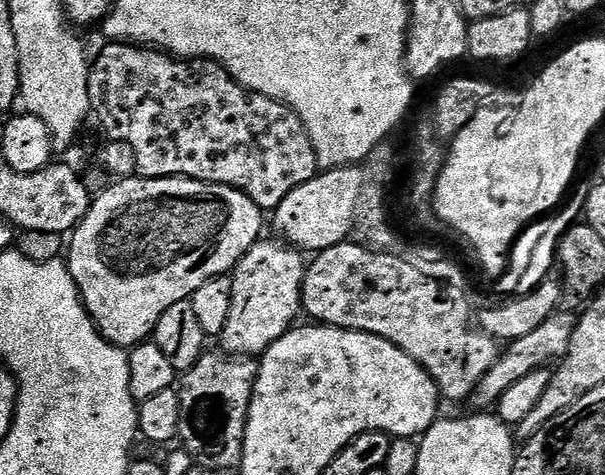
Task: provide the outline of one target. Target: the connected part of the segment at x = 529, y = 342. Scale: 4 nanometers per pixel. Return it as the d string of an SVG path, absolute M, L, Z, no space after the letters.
M561 311L554 313L547 321L543 321L543 325L539 325L539 329L535 329L535 333L527 333L527 337L519 337L512 340L508 344L509 347L504 348L503 353L498 354L497 360L491 365L491 369L477 383L477 388L471 396L471 403L474 403L479 410L485 411L496 408L497 403L503 397L503 393L507 393L507 389L511 389L511 385L515 385L515 381L520 381L522 377L527 377L527 373L532 371L540 371L548 368L548 363L556 364L558 361L564 360L565 354L569 351L571 345L571 333L575 333L575 325L578 316L572 311Z

